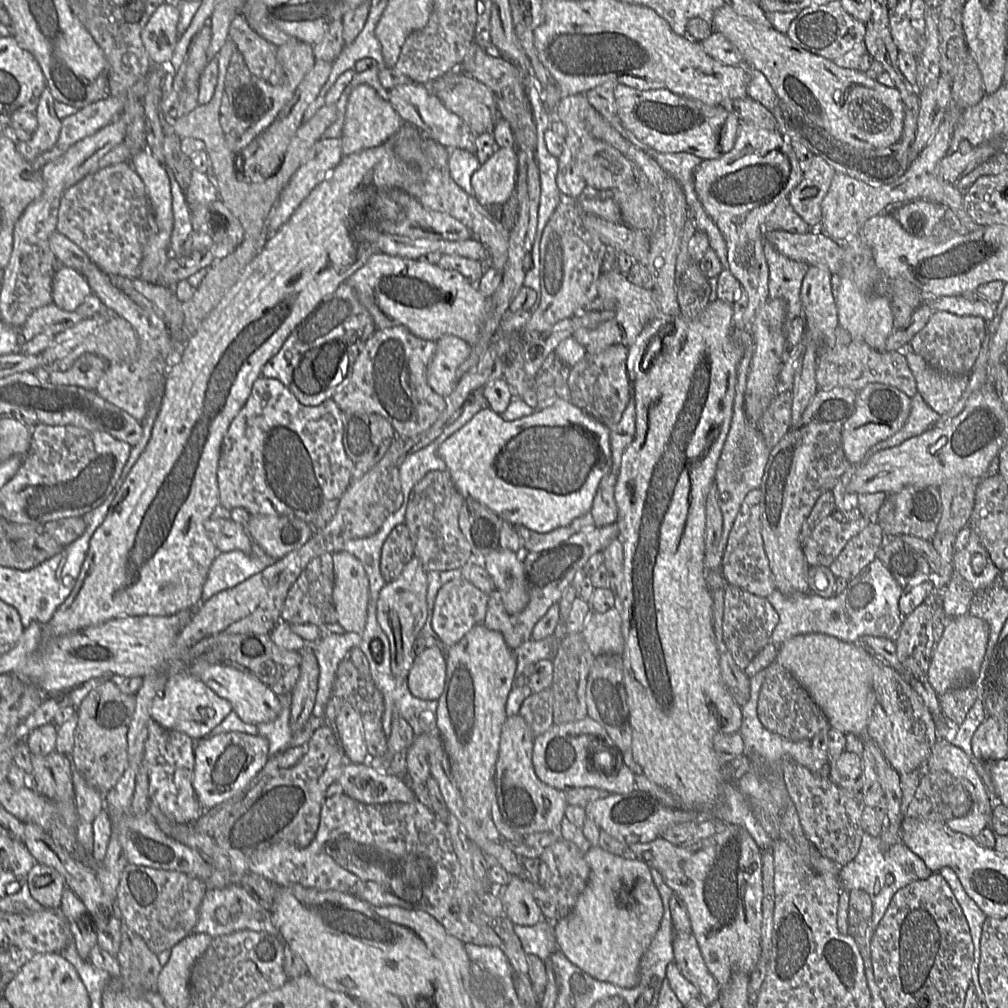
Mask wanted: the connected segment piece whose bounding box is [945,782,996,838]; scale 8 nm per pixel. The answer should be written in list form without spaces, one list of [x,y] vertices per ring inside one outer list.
[[[960,782],[968,791],[972,807],[963,817],[953,818],[945,824],[953,831],[960,832],[974,838],[981,831],[988,828],[994,805],[990,802],[986,791],[978,791],[971,782]]]

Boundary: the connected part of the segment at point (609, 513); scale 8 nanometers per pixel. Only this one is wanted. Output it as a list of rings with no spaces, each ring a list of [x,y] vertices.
[[[613,462],[611,470],[601,479],[596,491],[591,515],[597,527],[616,523],[618,519],[618,508],[615,501],[614,490],[616,484],[616,474],[613,473]]]

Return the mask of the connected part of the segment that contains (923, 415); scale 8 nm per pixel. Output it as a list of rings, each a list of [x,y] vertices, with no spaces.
[[[917,393],[911,397],[910,412],[902,428],[889,438],[870,448],[862,464],[875,453],[898,446],[904,441],[924,433],[931,428],[940,417],[941,416],[924,401],[922,396]]]

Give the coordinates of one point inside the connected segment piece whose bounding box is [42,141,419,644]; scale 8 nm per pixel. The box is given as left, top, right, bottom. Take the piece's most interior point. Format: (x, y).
(150, 556)

